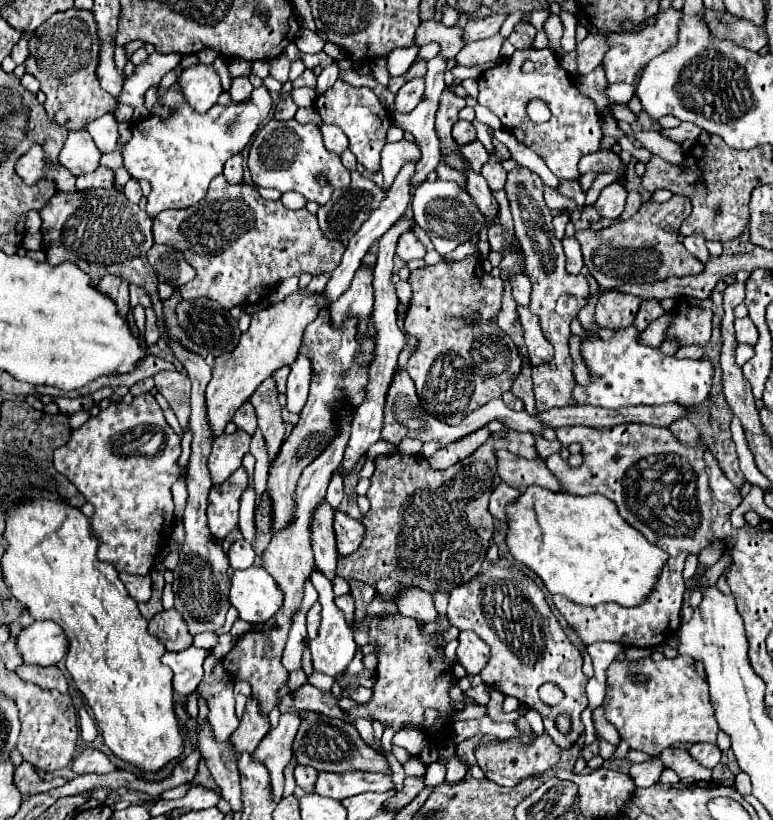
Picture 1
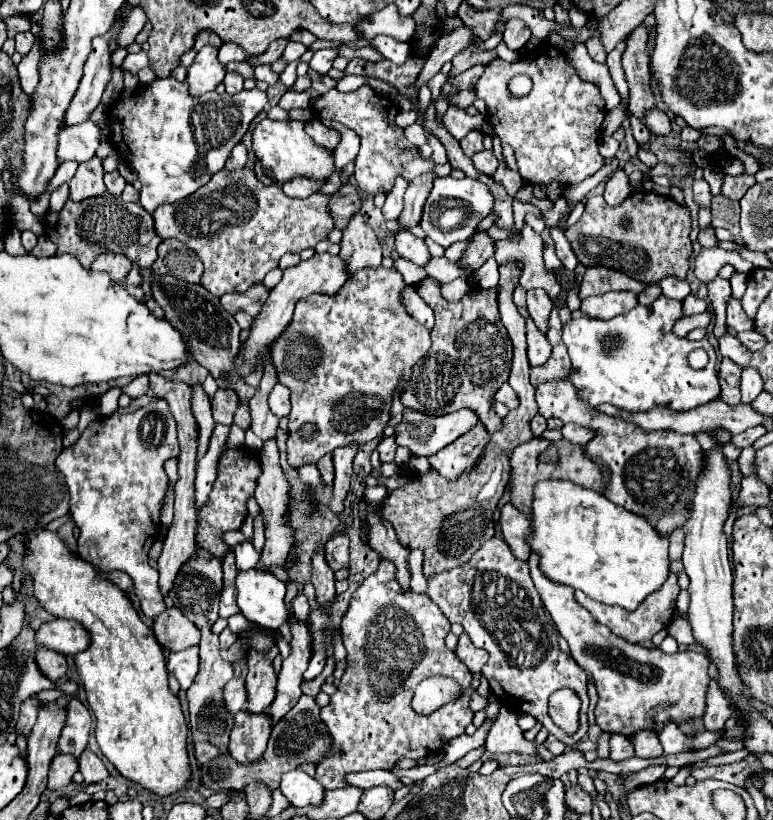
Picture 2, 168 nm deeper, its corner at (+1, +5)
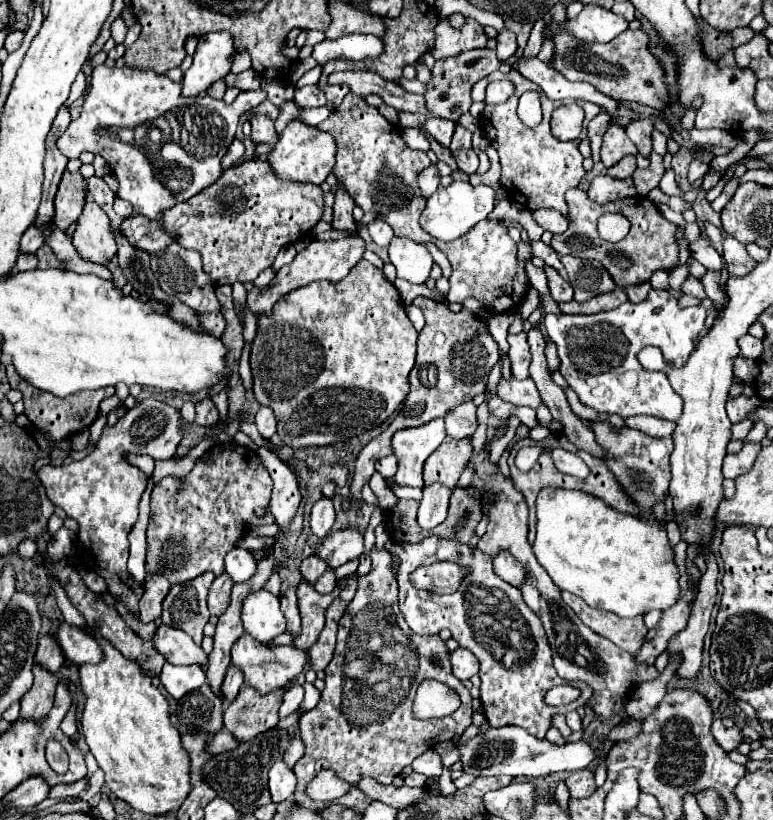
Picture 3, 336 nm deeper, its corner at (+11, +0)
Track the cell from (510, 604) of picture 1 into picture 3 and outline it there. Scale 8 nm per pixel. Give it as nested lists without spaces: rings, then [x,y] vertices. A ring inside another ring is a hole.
[[[428,537],[422,543],[416,545],[400,545],[394,541],[386,543],[386,551],[396,553],[400,557],[400,575],[398,575],[398,585],[400,585],[400,611],[404,613],[404,619],[408,621],[410,629],[414,633],[420,635],[434,635],[440,633],[442,629],[450,629],[452,631],[452,639],[456,639],[460,643],[460,647],[472,651],[478,661],[480,661],[480,699],[482,699],[482,707],[484,707],[484,715],[488,719],[488,723],[492,727],[504,727],[504,725],[518,725],[522,729],[526,729],[530,735],[544,739],[546,731],[552,727],[552,717],[562,713],[566,715],[568,711],[578,709],[580,705],[586,705],[592,691],[588,689],[588,685],[580,683],[580,681],[564,681],[552,663],[552,651],[550,645],[546,641],[546,633],[542,627],[540,617],[524,603],[522,593],[518,587],[506,583],[504,579],[500,579],[494,571],[492,571],[492,557],[488,553],[478,551],[476,547],[470,545],[462,545],[454,539],[438,539],[438,537]],[[440,561],[454,561],[462,567],[470,567],[470,573],[464,575],[460,587],[452,593],[452,595],[436,595],[430,591],[420,591],[410,583],[410,573],[422,565],[434,565]],[[554,685],[574,685],[578,687],[582,693],[580,697],[564,707],[548,707],[544,703],[544,695],[548,689],[552,689]]]

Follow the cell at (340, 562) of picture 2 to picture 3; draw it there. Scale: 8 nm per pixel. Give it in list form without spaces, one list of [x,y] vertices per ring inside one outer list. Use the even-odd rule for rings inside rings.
[[[318,555],[306,557],[300,565],[300,573],[302,573],[304,581],[308,581],[308,583],[316,583],[326,569],[328,569],[328,563],[324,559],[320,559]]]

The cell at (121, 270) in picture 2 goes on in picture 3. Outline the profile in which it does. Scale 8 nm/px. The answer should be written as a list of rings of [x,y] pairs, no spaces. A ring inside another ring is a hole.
[[[90,193],[86,195],[84,211],[78,219],[72,243],[82,259],[98,265],[108,265],[112,257],[116,257],[116,241],[110,229],[108,215],[94,203]]]

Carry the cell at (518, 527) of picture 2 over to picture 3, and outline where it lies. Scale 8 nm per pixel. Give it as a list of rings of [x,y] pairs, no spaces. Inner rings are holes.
[[[500,551],[496,557],[494,557],[494,573],[498,577],[502,577],[504,581],[512,583],[512,585],[522,585],[524,581],[524,567],[516,561],[516,557],[512,557],[510,551]]]

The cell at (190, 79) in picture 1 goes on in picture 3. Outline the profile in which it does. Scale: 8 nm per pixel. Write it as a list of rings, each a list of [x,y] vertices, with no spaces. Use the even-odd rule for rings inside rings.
[[[212,33],[200,37],[194,53],[194,63],[182,79],[182,93],[186,97],[196,97],[206,93],[214,81],[224,79],[230,71],[232,53],[234,47],[230,33]]]

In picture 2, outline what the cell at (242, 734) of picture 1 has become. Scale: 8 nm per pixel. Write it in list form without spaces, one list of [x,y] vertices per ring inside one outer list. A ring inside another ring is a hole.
[[[276,648],[266,652],[248,652],[248,676],[246,676],[246,690],[248,690],[248,712],[262,712],[266,710],[276,694],[276,670],[272,660],[276,656]]]

